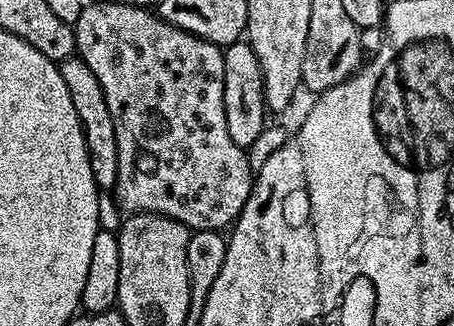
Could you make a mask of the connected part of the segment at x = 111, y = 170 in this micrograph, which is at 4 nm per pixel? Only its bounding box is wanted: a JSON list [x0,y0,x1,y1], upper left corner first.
[58,54,120,193]

